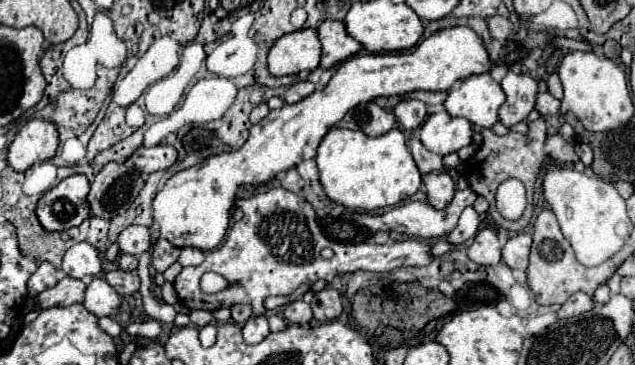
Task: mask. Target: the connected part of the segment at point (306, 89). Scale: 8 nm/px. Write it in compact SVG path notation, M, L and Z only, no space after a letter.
M298 81L298 83L294 83L294 85L286 91L284 99L286 99L286 103L298 103L298 101L302 101L304 97L308 97L310 93L314 93L314 83L310 83L310 81Z

